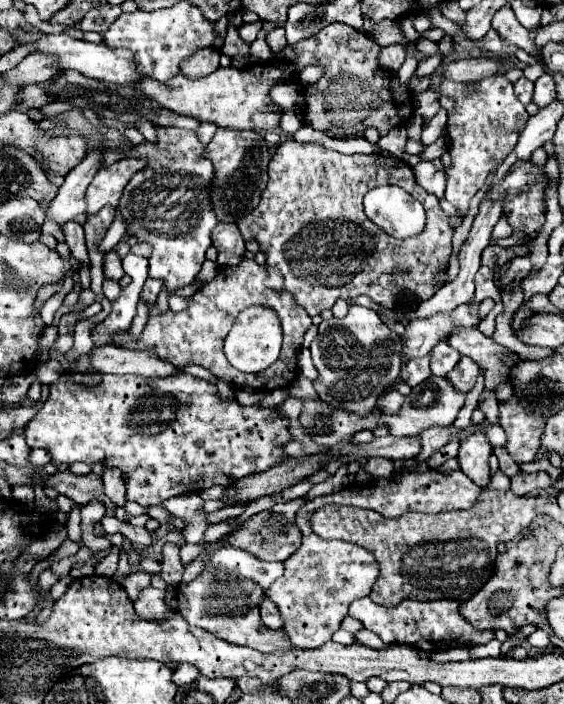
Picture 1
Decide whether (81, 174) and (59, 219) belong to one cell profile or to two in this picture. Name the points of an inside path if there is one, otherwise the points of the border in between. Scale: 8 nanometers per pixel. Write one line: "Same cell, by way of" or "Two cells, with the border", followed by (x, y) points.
Same cell, by way of (64, 203)

